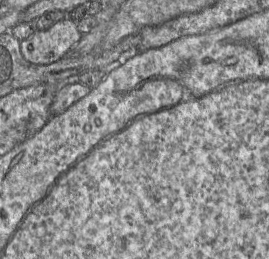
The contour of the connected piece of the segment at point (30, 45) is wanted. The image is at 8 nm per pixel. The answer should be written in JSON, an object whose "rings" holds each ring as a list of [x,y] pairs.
{"rings":[[[66,16],[47,30],[37,30],[32,36],[20,41],[20,51],[23,57],[30,63],[47,65],[58,61],[66,55],[82,38],[76,22]]]}

